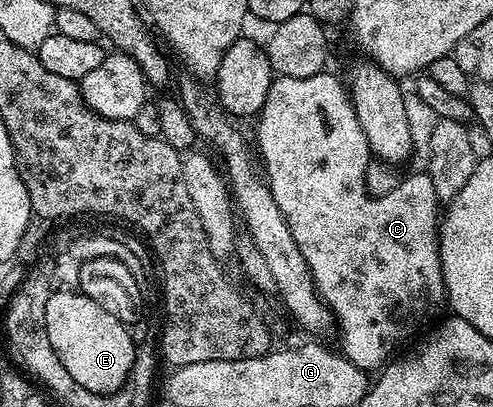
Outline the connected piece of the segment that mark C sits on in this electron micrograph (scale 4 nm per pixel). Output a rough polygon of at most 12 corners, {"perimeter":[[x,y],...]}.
{"perimeter":[[275,77],[264,181],[367,372],[447,305],[429,173],[388,196],[347,87]]}

